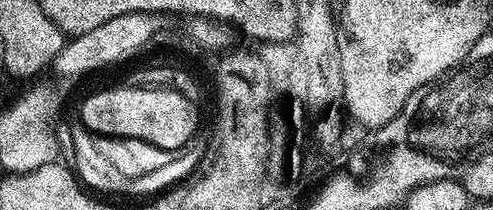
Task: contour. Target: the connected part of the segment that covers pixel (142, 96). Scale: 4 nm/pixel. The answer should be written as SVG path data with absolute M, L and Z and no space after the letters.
M110 84L106 90L105 94L98 94L86 104L86 128L94 136L135 138L154 144L157 148L181 151L191 145L190 137L200 129L200 123L195 119L199 107L193 105L189 97L155 93L152 87L119 91L116 84Z

